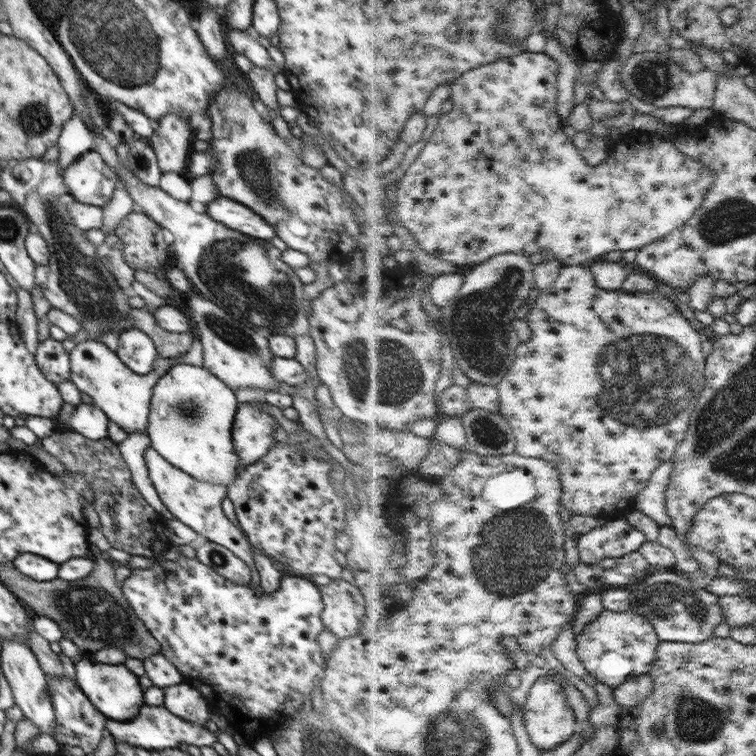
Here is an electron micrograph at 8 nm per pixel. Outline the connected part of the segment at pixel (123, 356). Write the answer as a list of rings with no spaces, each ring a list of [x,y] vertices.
[[[133,327],[119,335],[114,349],[118,358],[128,368],[141,375],[148,374],[160,358],[154,341],[145,332]]]

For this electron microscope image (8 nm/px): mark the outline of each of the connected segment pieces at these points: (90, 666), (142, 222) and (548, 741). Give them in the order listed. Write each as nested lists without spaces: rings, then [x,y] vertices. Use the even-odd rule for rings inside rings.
[[[82,656],[74,660],[71,669],[78,688],[110,720],[129,721],[138,716],[140,706],[145,704],[144,690],[138,684],[138,678],[122,664],[114,666],[114,664],[96,662],[89,656]]]
[[[132,211],[116,226],[115,233],[124,243],[122,256],[130,268],[162,276],[161,267],[172,253],[159,224],[146,214]]]
[[[545,675],[538,679],[533,686],[528,704],[526,704],[525,723],[527,724],[530,737],[538,747],[546,750],[555,749],[568,742],[578,731],[578,722],[576,722],[576,710],[570,704],[568,690],[564,683],[556,681],[552,675]]]

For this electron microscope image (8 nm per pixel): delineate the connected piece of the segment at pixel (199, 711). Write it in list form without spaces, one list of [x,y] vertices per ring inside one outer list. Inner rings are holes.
[[[180,683],[164,688],[165,698],[163,706],[172,714],[205,726],[210,719],[211,711],[203,694],[188,683]]]

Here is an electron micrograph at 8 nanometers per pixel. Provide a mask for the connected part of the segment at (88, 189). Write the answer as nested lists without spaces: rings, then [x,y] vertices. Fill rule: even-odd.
[[[88,151],[64,170],[67,192],[78,202],[102,207],[114,194],[117,174],[98,151]]]

